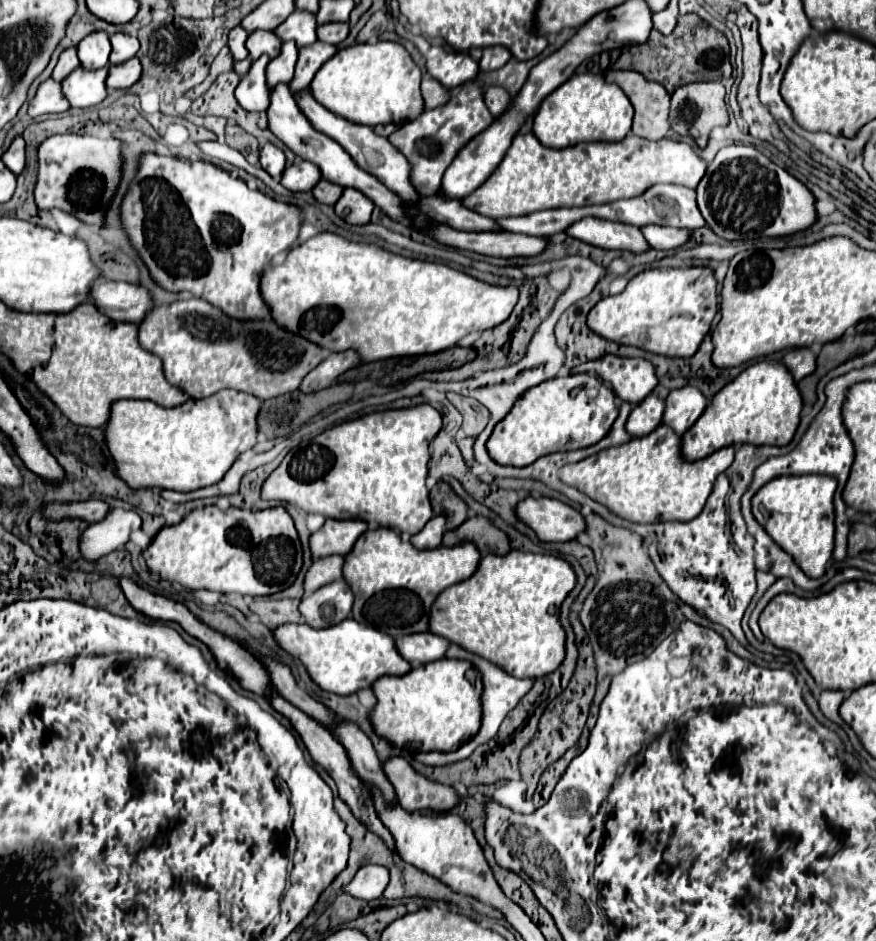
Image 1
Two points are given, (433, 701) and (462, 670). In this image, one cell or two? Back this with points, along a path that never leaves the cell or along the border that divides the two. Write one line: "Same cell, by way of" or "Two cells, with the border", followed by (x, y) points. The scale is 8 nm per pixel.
Same cell, by way of (430, 696), (443, 691)

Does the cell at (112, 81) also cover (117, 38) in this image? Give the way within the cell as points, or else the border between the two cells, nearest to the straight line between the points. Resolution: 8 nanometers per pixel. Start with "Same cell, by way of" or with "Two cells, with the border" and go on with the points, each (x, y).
Two cells, with the border (109, 64), (119, 65), (120, 63), (125, 63), (126, 61), (128, 61), (128, 59), (134, 58), (136, 56)

